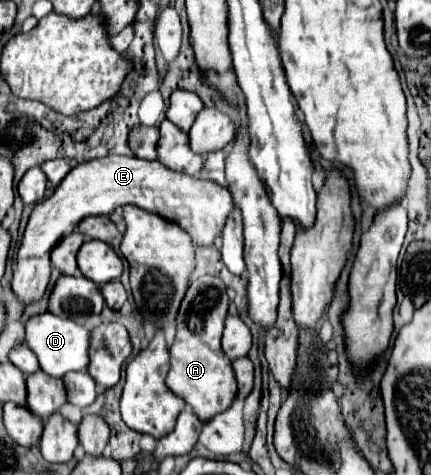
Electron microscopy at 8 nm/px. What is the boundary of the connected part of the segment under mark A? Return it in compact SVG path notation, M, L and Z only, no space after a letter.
M201 276L191 282L177 316L177 336L171 346L171 370L167 376L167 386L173 394L181 396L203 422L229 408L237 396L235 372L231 360L221 348L227 306L229 298L221 278Z

